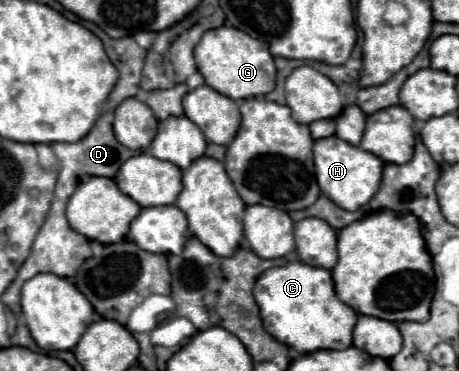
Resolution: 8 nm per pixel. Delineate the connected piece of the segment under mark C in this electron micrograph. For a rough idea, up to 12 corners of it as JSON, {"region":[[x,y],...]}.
{"region":[[301,261],[259,275],[265,331],[301,355],[347,349],[357,313],[331,271]]}

